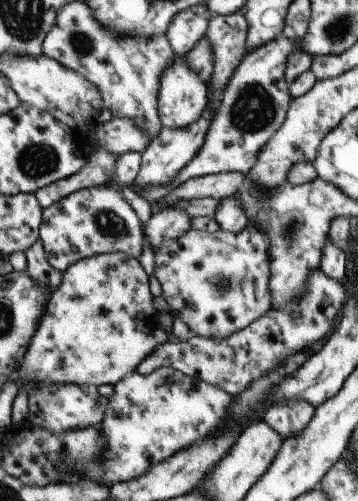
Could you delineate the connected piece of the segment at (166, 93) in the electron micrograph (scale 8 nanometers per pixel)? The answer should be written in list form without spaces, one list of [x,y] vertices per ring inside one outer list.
[[[184,56],[175,58],[163,69],[160,74],[159,88],[157,91],[157,114],[161,126],[169,128],[183,128],[191,124],[206,107],[207,84],[199,75],[191,70],[191,67],[184,61]]]

